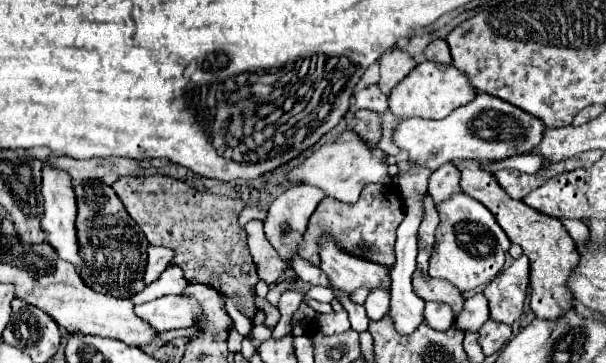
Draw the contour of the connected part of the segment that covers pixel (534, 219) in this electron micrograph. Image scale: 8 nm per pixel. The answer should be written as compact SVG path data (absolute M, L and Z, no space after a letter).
M462 160L456 162L456 166L462 172L462 192L482 202L496 218L500 228L506 232L510 242L520 244L524 254L530 258L530 308L536 314L536 318L552 320L560 318L560 314L566 314L568 310L574 310L574 294L568 288L566 280L574 274L580 256L576 256L576 246L566 228L558 218L544 216L542 212L526 206L524 202L516 202L508 198L508 194L500 188L496 178L480 168L480 162Z

